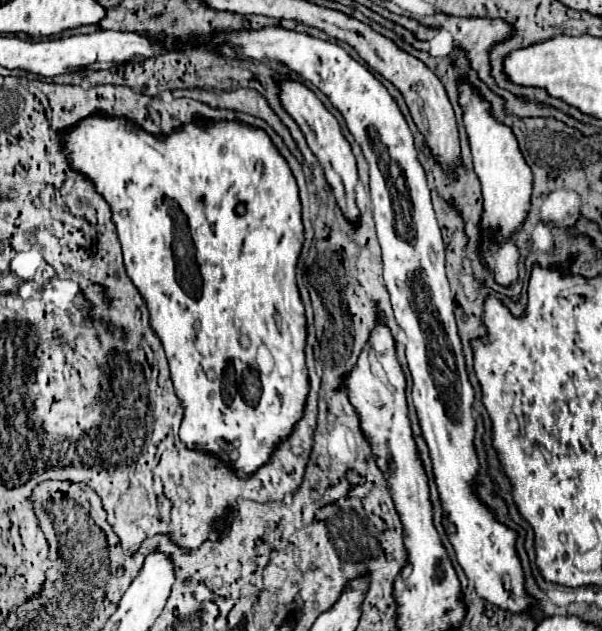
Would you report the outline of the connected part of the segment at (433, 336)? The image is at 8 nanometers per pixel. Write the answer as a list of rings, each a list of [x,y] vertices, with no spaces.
[[[283,27],[231,33],[219,41],[227,41],[221,47],[225,57],[277,59],[311,81],[341,111],[351,135],[361,145],[371,175],[373,219],[383,251],[383,279],[391,295],[395,319],[407,335],[405,355],[413,377],[411,395],[433,461],[433,475],[443,507],[443,529],[453,545],[457,563],[463,567],[467,579],[473,581],[479,597],[499,609],[509,609],[509,613],[525,613],[525,609],[533,613],[537,599],[525,591],[525,573],[515,553],[519,535],[499,523],[495,513],[477,497],[475,477],[479,473],[479,459],[473,443],[477,427],[473,417],[475,393],[467,377],[463,345],[453,315],[453,297],[445,275],[445,243],[405,117],[381,81],[337,43]]]

